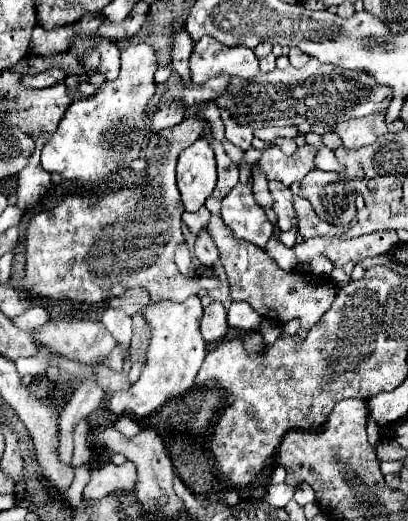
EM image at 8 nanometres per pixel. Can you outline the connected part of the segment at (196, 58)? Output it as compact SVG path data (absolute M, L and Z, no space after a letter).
M203 36L199 42L195 42L195 48L191 52L191 80L201 84L213 76L225 74L225 76L241 76L241 78L253 78L259 72L259 62L257 56L253 54L251 48L245 46L225 46L213 36Z

